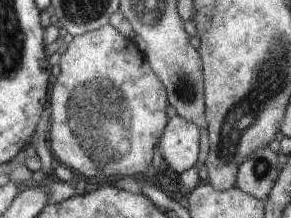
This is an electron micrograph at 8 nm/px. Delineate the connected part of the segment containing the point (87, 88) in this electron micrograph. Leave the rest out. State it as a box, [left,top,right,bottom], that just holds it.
[47,24,169,178]

